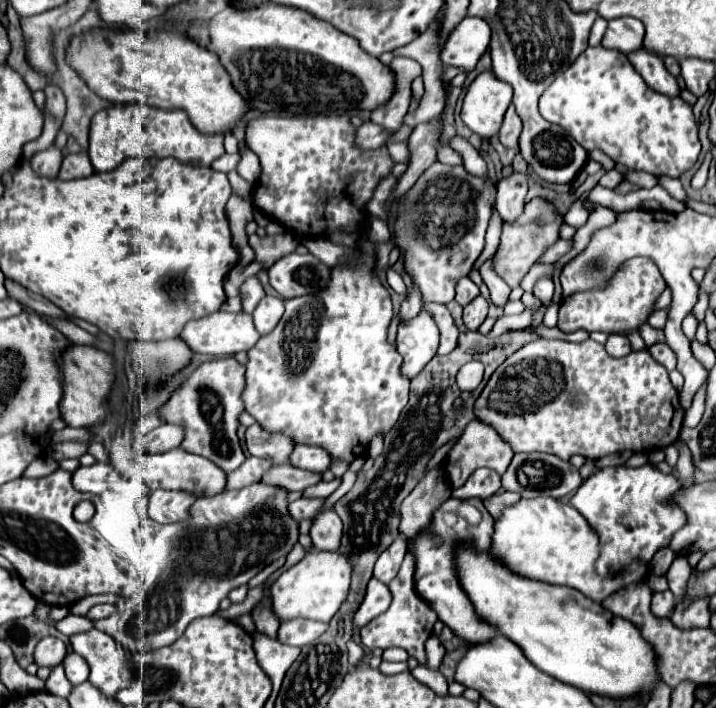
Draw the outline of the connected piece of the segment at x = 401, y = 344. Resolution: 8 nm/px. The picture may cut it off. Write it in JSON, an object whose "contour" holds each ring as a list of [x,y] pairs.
{"contour":[[[421,309],[413,319],[399,325],[397,351],[403,355],[403,373],[415,377],[437,353],[439,329],[431,313]]]}

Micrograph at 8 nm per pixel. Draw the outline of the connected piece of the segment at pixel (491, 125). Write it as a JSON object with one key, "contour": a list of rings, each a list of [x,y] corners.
{"contour":[[[485,71],[469,85],[461,109],[461,119],[479,137],[491,139],[501,129],[511,95],[513,89],[509,89],[503,81],[497,81],[493,73]]]}

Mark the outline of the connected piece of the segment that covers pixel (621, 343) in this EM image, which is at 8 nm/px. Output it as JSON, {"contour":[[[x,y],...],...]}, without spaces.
{"contour":[[[611,335],[605,347],[607,347],[607,353],[609,353],[611,357],[625,357],[625,355],[631,353],[629,339],[623,337],[623,335]]]}

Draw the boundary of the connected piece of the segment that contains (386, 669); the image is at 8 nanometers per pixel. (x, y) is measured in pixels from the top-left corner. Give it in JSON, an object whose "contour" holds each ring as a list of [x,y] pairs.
{"contour":[[[383,661],[383,663],[381,663],[381,667],[379,667],[379,671],[381,671],[383,675],[393,675],[407,670],[407,662],[390,663],[389,661]]]}

